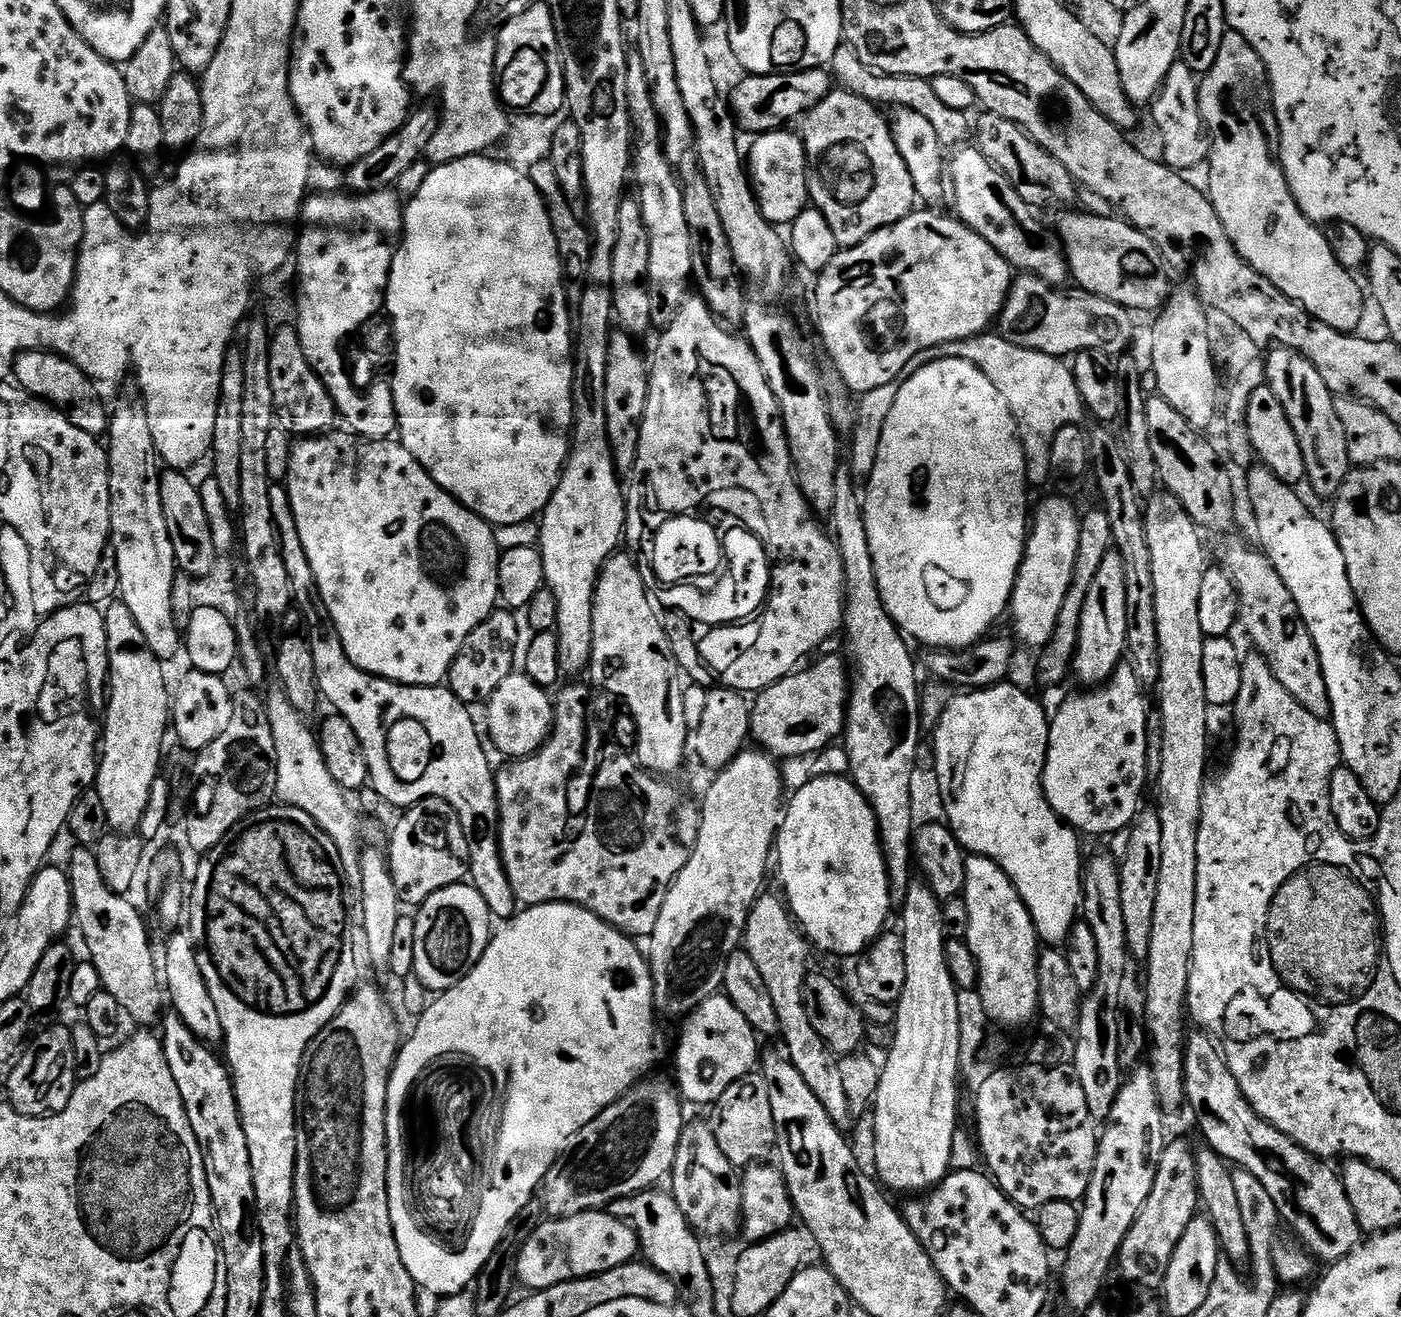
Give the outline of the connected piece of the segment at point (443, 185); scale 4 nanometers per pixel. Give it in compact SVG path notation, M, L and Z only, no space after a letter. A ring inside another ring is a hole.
M488 154L467 156L452 160L450 163L437 165L425 178L416 196L407 203L404 216L404 235L396 249L388 290L385 292L385 313L392 316L390 334L396 340L396 362L391 381L393 402L397 415L402 417L402 424L420 431L416 436L414 450L420 455L424 469L432 475L432 480L451 497L468 504L487 523L524 524L527 520L535 521L555 494L560 482L560 475L568 462L570 451L570 409L576 403L574 382L576 380L576 340L574 337L574 312L568 309L568 292L564 289L566 281L566 264L560 252L560 243L550 220L548 203L544 199L531 175L520 173L515 164L503 160L494 160ZM410 388L416 388L416 400Z

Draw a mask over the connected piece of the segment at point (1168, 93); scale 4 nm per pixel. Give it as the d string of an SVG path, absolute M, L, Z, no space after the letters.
M1177 62L1172 67L1151 108L1152 120L1164 139L1163 163L1177 170L1196 168L1200 163L1201 167L1209 159L1212 141L1210 129L1204 123L1204 115L1200 109L1200 80L1189 64Z

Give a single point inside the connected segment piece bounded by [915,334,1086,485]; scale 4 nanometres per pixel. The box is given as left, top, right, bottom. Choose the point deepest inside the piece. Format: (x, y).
(1042, 391)

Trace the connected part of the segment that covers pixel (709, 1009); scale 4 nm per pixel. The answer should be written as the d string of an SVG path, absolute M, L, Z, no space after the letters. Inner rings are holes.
M724 994L709 998L684 1022L684 1033L680 1036L680 1049L676 1052L677 1058L680 1059L680 1076L684 1079L682 1096L685 1101L693 1100L696 1104L711 1105L719 1100L734 1082L747 1077L749 1075L747 1072L755 1066L758 1033L742 1014L742 1010L738 1010L738 1006L734 1006L734 1002ZM710 1062L731 1078L714 1076L707 1079L705 1070Z

